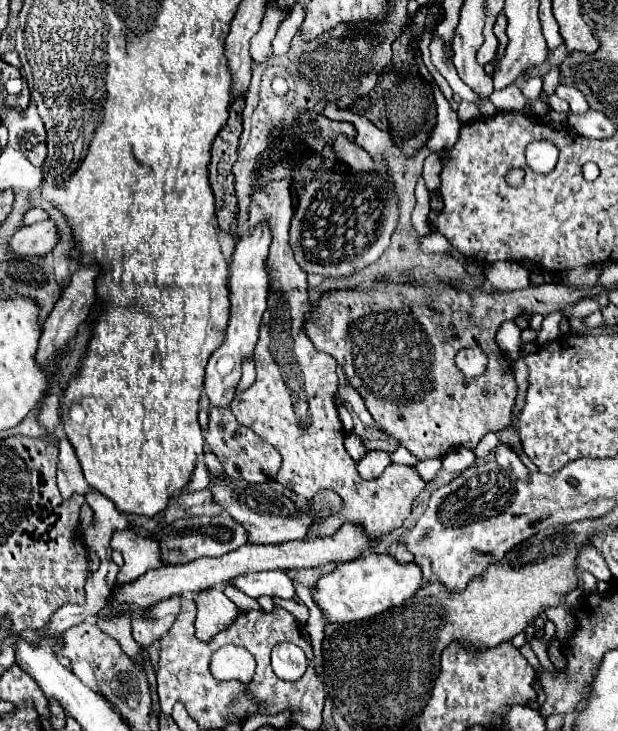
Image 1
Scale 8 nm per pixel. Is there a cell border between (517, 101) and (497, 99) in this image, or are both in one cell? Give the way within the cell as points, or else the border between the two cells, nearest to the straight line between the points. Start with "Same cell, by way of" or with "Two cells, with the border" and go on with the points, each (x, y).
Same cell, by way of (507, 99)

